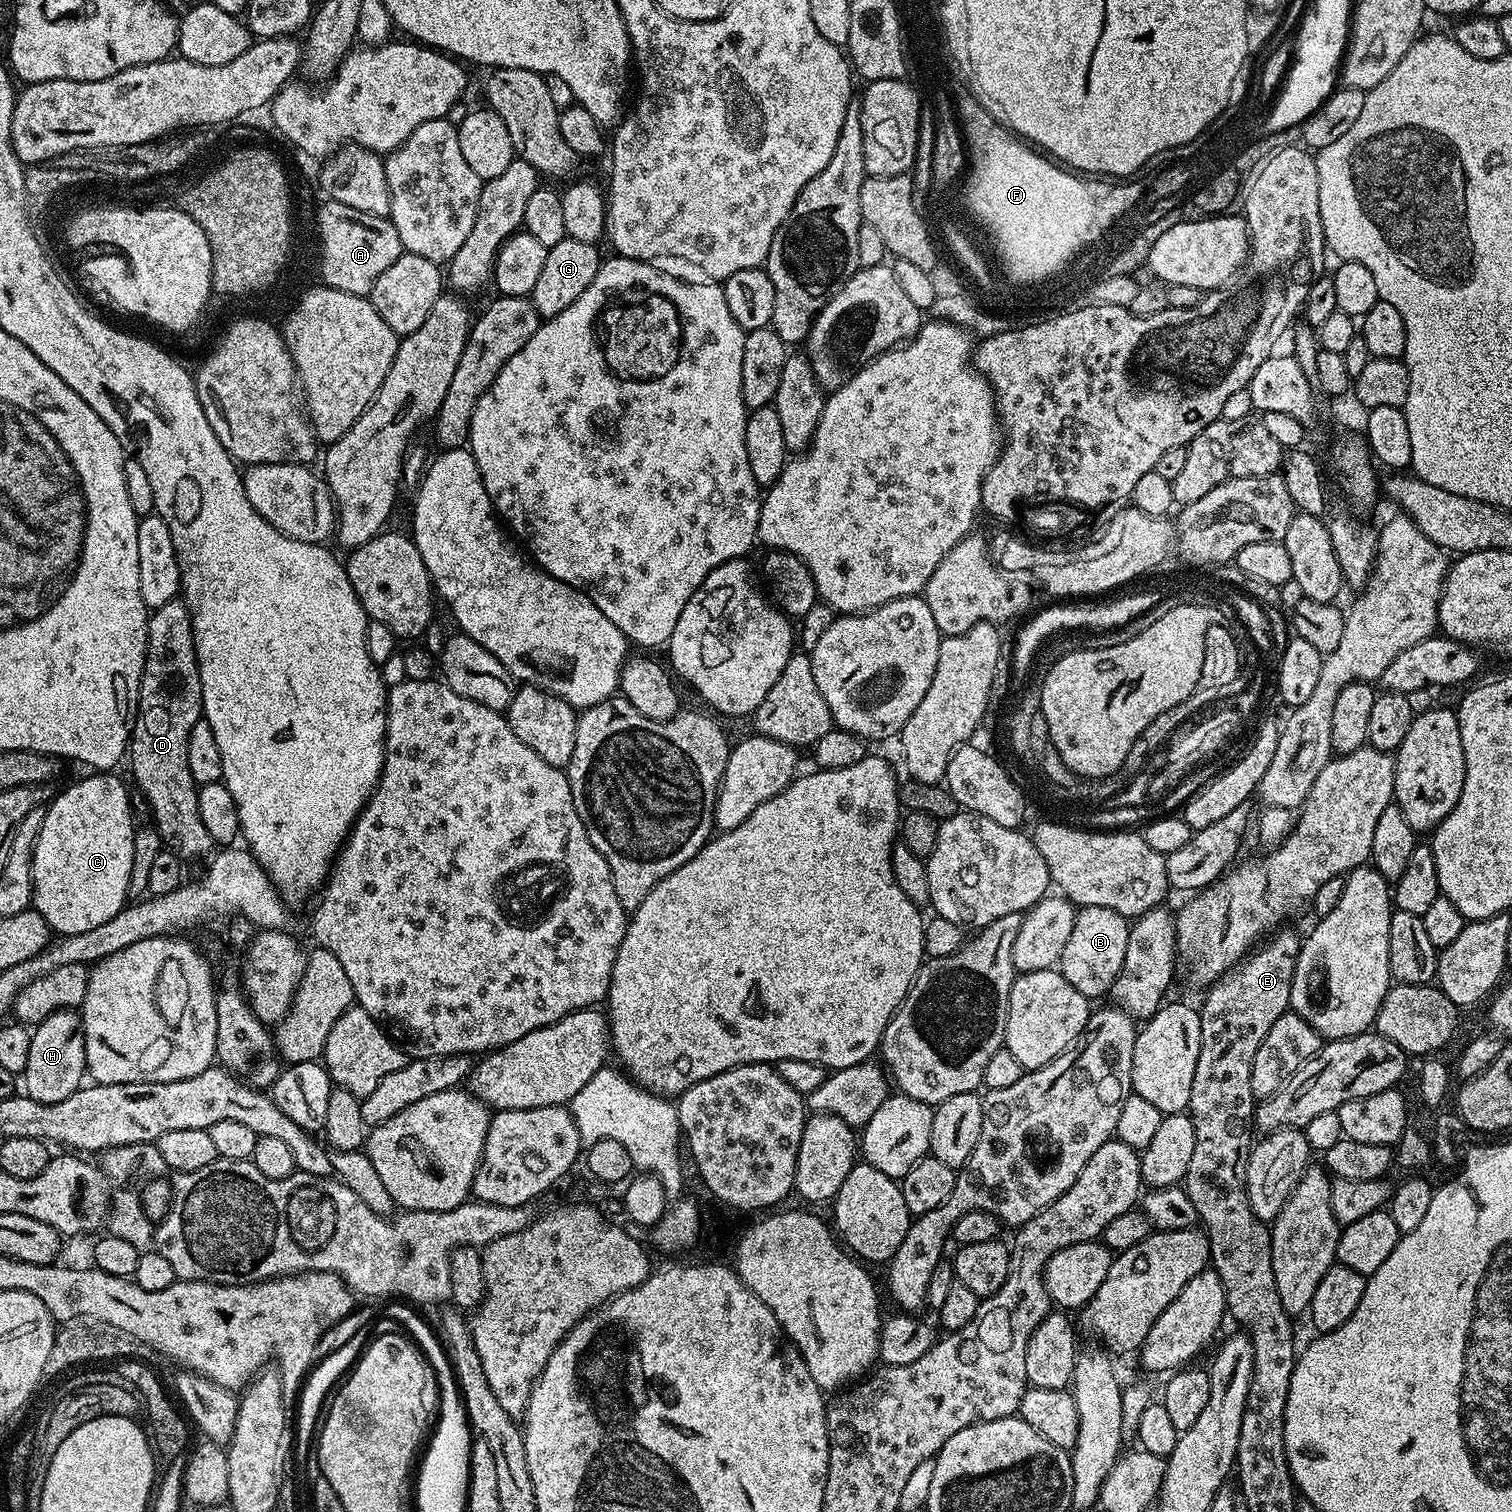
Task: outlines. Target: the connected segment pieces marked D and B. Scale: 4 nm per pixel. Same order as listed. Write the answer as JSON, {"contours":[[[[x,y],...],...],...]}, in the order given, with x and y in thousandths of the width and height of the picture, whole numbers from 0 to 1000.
{"contours":[[[[117,396],[110,401],[103,403],[98,409],[98,427],[95,436],[95,445],[93,452],[93,464],[90,476],[87,479],[87,488],[85,491],[84,499],[87,500],[87,513],[101,536],[100,544],[106,553],[106,559],[122,570],[137,567],[142,559],[139,551],[131,539],[131,519],[123,502],[123,493],[126,491],[126,483],[134,476],[134,448],[131,446],[131,435],[128,430],[128,417],[124,405],[124,400]]],[[[731,599],[714,601],[710,608],[710,615],[708,615],[705,628],[702,628],[700,638],[700,642],[704,645],[705,649],[720,660],[732,659],[742,642],[742,634],[745,634],[747,613],[747,606],[737,602],[731,602]]]]}

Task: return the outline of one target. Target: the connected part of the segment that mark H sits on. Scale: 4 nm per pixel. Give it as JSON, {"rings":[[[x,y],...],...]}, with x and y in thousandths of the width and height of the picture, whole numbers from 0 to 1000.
{"rings":[[[43,668],[33,671],[28,677],[21,681],[21,684],[20,700],[17,700],[17,708],[15,710],[15,724],[22,726],[22,729],[28,729],[28,730],[35,730],[36,729],[41,729],[41,726],[46,726],[46,724],[49,724],[56,716],[58,708],[56,677],[53,675],[52,669]]]}

